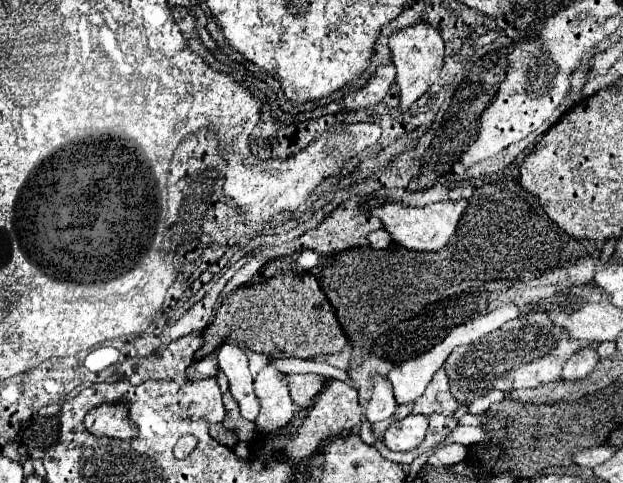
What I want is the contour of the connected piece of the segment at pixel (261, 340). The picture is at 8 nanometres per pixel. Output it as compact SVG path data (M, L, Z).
M275 275L267 283L243 285L227 295L217 309L213 323L203 331L205 343L197 351L195 361L213 353L229 335L267 357L311 359L317 355L339 353L349 343L337 323L333 307L313 275Z

